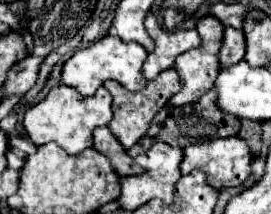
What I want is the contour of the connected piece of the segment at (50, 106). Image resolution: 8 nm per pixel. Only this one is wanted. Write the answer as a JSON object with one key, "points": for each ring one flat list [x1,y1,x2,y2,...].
{"points":[[58,84,48,92,48,96,42,102,38,102,36,106,30,106,26,110,26,114,24,114,24,130,26,130,28,138,36,146,56,142,68,154,78,154,84,148,92,146,92,130,96,126,106,126,112,120,110,104,112,104,112,96,102,86,94,96,84,98,74,88]]}

